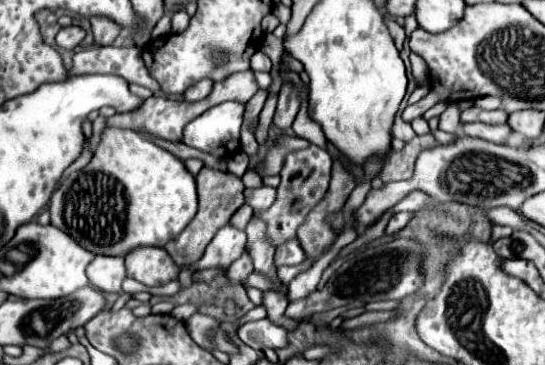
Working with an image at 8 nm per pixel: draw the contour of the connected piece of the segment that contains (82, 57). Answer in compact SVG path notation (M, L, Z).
M93 46L89 50L77 52L73 56L73 68L69 70L69 76L91 74L91 72L117 74L117 76L123 76L127 82L149 88L151 92L161 92L159 82L151 78L147 66L143 64L139 48L115 48L115 46L97 48Z

